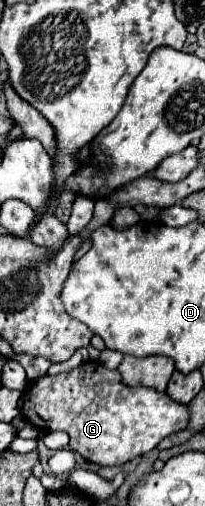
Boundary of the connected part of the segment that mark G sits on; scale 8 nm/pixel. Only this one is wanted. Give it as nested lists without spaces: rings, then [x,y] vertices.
[[[87,361],[73,371],[59,375],[45,375],[35,381],[23,393],[21,415],[25,421],[39,429],[65,431],[69,435],[69,447],[81,453],[87,461],[97,465],[123,465],[137,455],[143,455],[159,445],[171,433],[177,433],[187,427],[189,407],[171,399],[165,391],[157,391],[153,387],[129,387],[123,383],[119,369],[107,369],[97,361]]]

